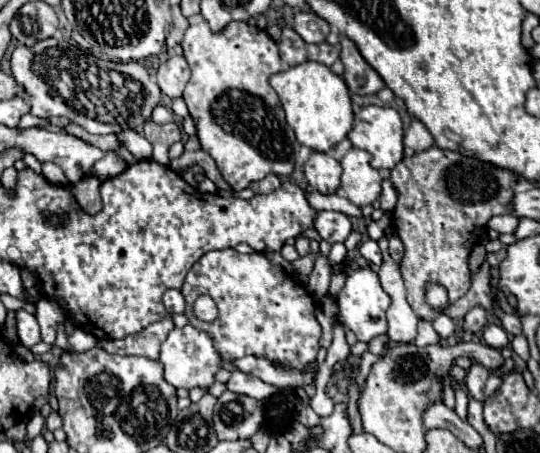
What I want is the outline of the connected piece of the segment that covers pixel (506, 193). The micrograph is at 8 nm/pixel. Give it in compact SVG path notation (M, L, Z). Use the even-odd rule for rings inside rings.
M430 147L412 157L404 157L390 175L390 181L398 189L398 203L392 219L398 229L398 237L404 243L404 257L400 261L400 273L406 287L408 305L420 319L432 321L436 313L424 301L424 285L438 281L448 289L450 303L462 297L470 287L468 255L478 243L476 229L486 227L492 215L508 213L506 205L512 197L512 185L518 177L510 171L498 169L490 163L482 163L472 157L464 157L458 151L446 151Z

